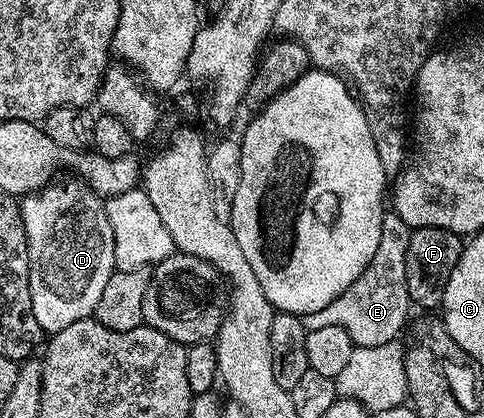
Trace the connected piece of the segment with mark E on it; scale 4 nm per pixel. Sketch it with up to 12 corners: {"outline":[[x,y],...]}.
{"outline":[[393,210],[364,274],[307,332],[340,326],[360,347],[399,339],[412,311],[411,231]]}

